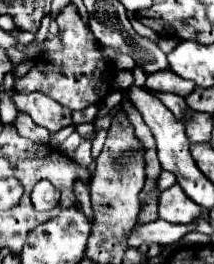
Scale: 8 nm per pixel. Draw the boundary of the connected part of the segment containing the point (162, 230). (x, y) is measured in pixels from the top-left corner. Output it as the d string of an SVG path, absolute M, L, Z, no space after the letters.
M156 220L152 224L134 226L128 234L128 248L138 248L140 244L176 244L184 234L192 232L194 224L166 224Z

